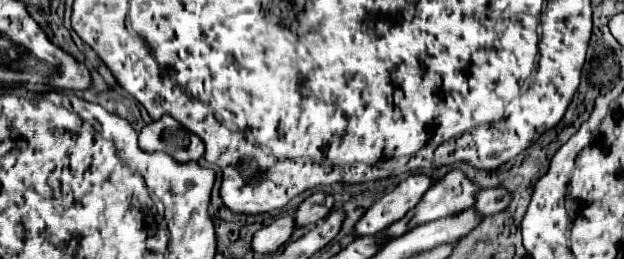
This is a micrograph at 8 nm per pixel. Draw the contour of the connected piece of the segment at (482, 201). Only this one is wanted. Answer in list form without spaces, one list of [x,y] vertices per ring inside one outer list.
[[[490,187],[478,193],[474,207],[482,215],[494,215],[504,211],[510,205],[510,201],[512,201],[512,195],[504,187]]]

